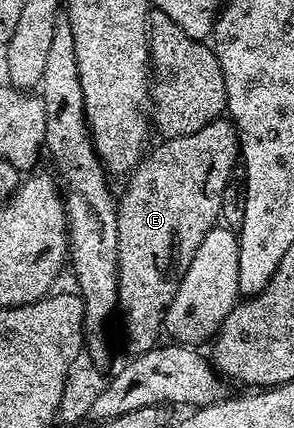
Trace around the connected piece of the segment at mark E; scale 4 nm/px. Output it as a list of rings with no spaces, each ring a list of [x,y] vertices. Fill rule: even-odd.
[[[227,120],[210,122],[201,132],[193,132],[193,136],[169,138],[160,143],[130,173],[123,195],[120,193],[117,198],[118,309],[121,318],[123,314],[123,330],[127,333],[127,350],[131,356],[149,352],[160,341],[169,304],[173,304],[173,296],[177,296],[177,288],[201,240],[220,221],[225,188],[241,158],[238,133]]]

